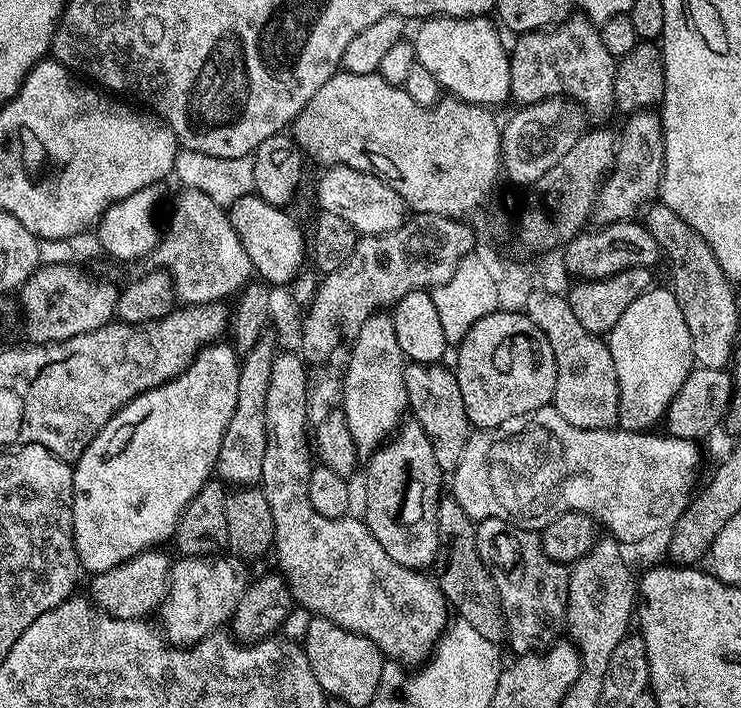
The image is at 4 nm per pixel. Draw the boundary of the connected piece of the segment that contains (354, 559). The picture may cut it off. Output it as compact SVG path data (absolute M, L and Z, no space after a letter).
M277 355L274 363L272 363L272 373L270 374L270 390L266 394L266 430L268 431L268 445L266 446L266 459L262 461L262 478L260 484L266 494L266 502L270 502L270 514L274 518L274 530L276 538L274 541L274 557L280 563L278 568L279 575L284 577L284 581L288 583L288 589L292 591L293 601L297 605L300 604L312 616L321 616L330 622L334 622L338 626L342 626L346 630L350 630L354 634L362 634L366 638L370 638L370 642L374 642L374 646L378 646L381 652L389 661L399 662L404 666L420 666L427 661L432 655L436 644L440 641L440 637L444 635L444 629L450 623L450 605L445 600L440 585L436 583L431 575L425 574L423 571L407 568L406 566L398 566L398 562L394 562L394 558L390 558L390 554L386 554L386 550L382 550L382 545L378 543L378 538L374 538L374 534L370 534L367 524L363 519L354 518L355 515L349 514L342 518L322 518L322 514L318 514L314 510L314 506L310 506L310 498L308 497L308 476L312 473L314 467L314 452L310 447L310 428L308 432L308 424L310 425L310 379L308 380L309 369L306 367L305 361L299 355L284 356Z

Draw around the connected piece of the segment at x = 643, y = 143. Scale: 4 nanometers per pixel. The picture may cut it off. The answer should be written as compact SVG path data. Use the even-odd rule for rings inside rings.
M645 110L627 117L624 136L619 137L614 163L605 175L594 209L597 225L639 217L660 195L660 179L664 177L664 130L659 115Z

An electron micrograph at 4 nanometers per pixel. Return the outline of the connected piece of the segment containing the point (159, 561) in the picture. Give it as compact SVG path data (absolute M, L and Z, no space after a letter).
M164 550L139 552L134 558L122 562L105 572L97 572L91 577L90 599L103 611L123 620L142 620L159 609L168 593L168 580L172 577L173 561L168 560Z

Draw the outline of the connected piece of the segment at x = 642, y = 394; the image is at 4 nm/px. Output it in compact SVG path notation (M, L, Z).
M653 286L634 298L614 330L608 332L606 343L618 378L619 427L628 432L655 429L655 424L667 417L674 394L682 390L682 382L686 382L694 367L690 332L682 310L678 310L675 294L667 287Z

